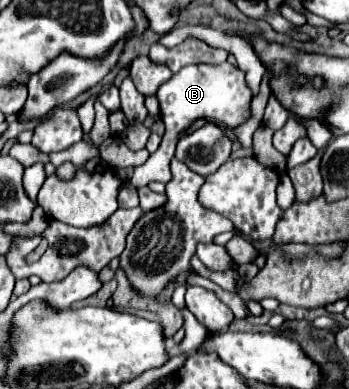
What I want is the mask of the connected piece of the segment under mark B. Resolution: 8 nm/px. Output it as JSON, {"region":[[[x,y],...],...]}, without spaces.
{"region":[[[228,61],[224,65],[188,65],[180,69],[176,75],[172,75],[164,85],[160,85],[156,93],[160,101],[160,111],[162,111],[162,121],[166,119],[166,135],[162,137],[162,143],[156,153],[150,155],[150,159],[134,169],[134,175],[130,183],[134,187],[144,187],[152,181],[168,183],[170,181],[170,167],[168,163],[174,157],[174,147],[178,141],[178,135],[190,127],[196,119],[200,117],[216,117],[230,127],[238,127],[250,117],[250,101],[252,95],[248,93],[248,85],[244,85],[244,73],[230,65]]]}

